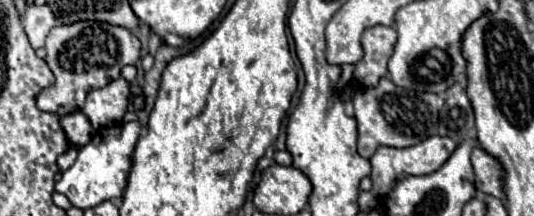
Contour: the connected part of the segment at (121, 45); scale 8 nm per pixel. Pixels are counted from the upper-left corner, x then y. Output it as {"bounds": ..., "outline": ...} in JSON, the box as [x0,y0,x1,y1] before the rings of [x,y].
{"bounds":[37,20,141,116],"outline":[[[81,20],[77,24],[65,24],[53,28],[45,42],[45,62],[55,76],[55,84],[37,94],[37,108],[43,112],[53,112],[59,116],[81,110],[85,96],[93,88],[103,88],[111,80],[121,76],[121,68],[135,64],[139,60],[141,42],[127,28],[101,24],[97,20]]]}

